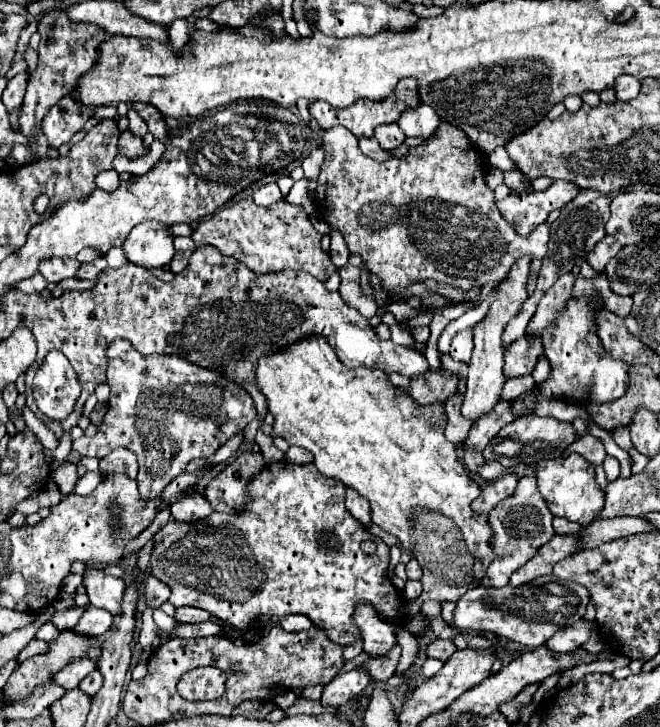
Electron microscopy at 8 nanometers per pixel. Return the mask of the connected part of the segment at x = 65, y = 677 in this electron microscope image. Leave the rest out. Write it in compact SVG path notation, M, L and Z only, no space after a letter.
M82 657L82 659L76 659L76 661L70 661L68 665L64 665L64 669L60 669L56 675L54 675L54 681L58 685L62 685L64 689L76 689L78 683L96 669L96 661L88 659L88 657Z

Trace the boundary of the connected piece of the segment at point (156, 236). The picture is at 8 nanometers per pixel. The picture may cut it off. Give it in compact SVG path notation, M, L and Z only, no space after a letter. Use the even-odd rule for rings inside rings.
M142 221L132 229L122 249L134 265L166 267L174 257L174 237L170 227L160 221Z

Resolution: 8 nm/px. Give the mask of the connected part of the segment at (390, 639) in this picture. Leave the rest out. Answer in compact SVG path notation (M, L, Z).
M358 605L354 619L362 629L362 637L364 637L362 649L364 649L364 653L370 659L386 657L392 651L392 647L396 645L396 637L394 637L394 631L390 629L390 625L384 623L376 615L372 605Z

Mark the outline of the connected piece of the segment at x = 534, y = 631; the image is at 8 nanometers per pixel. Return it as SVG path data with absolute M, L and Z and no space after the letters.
M552 573L538 577L536 581L528 581L520 587L474 587L462 595L456 605L454 623L460 629L474 631L492 631L498 637L506 637L510 641L518 641L530 649L546 643L560 627L568 627L580 621L586 613L590 601L590 593L586 587L574 581L556 579Z

